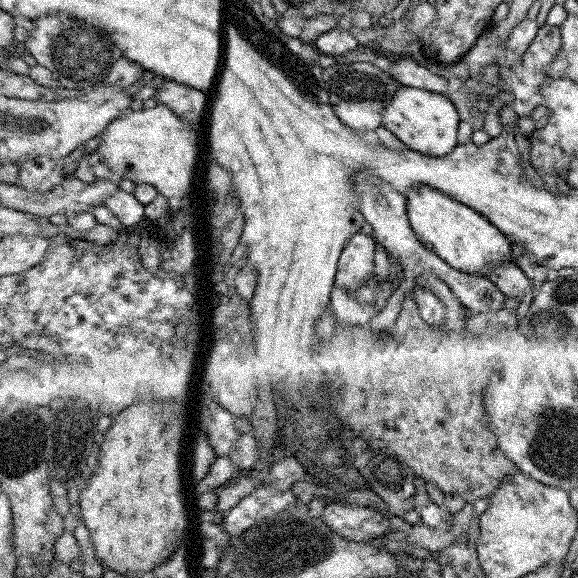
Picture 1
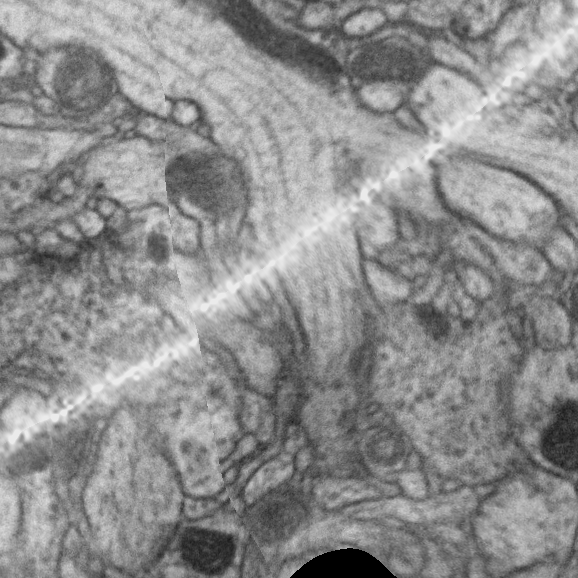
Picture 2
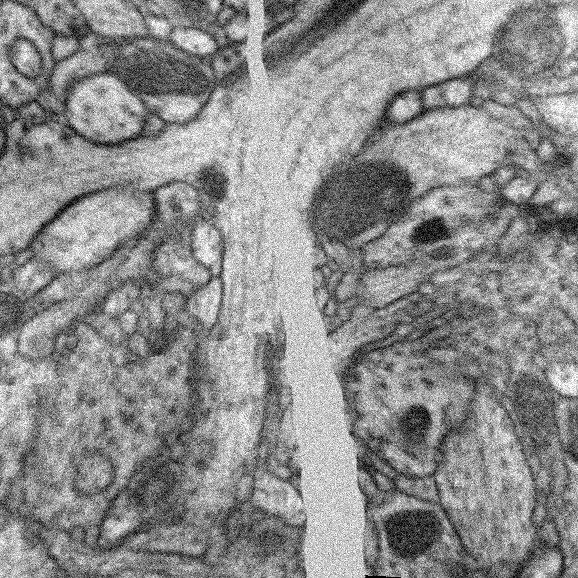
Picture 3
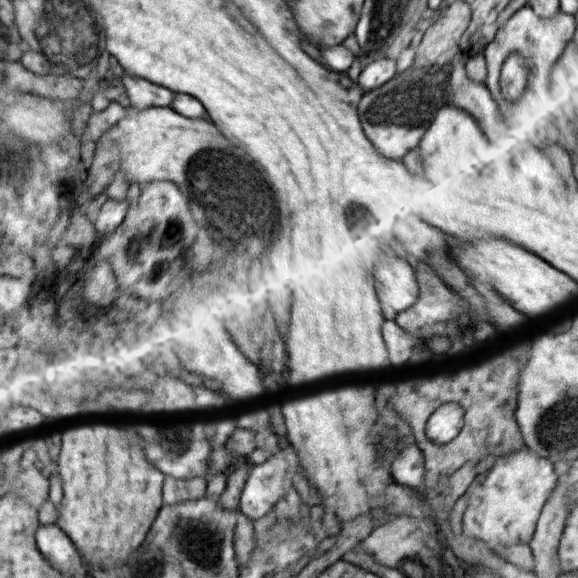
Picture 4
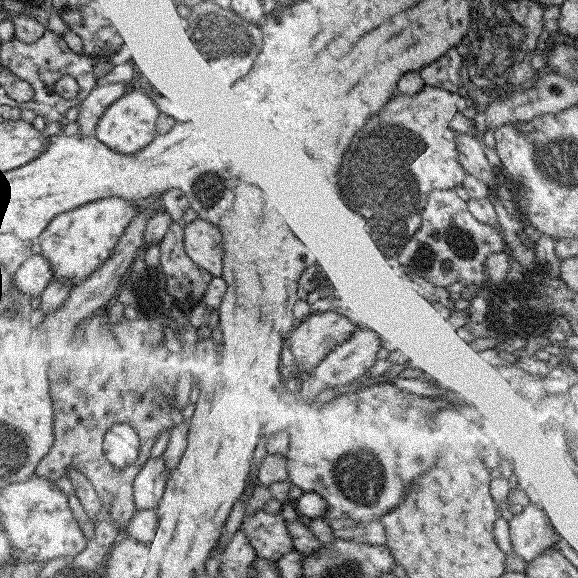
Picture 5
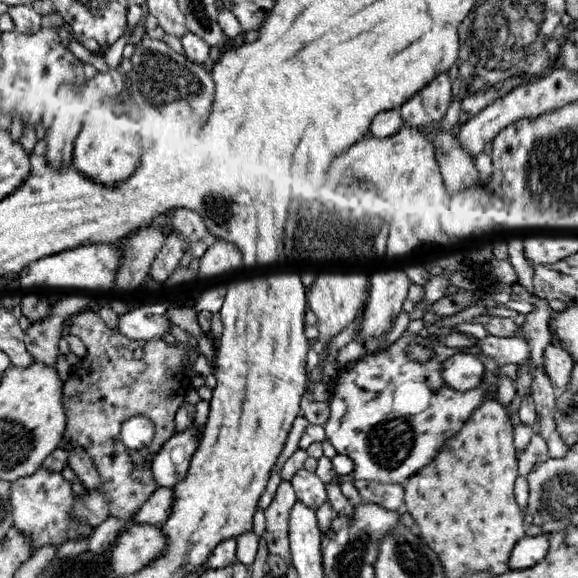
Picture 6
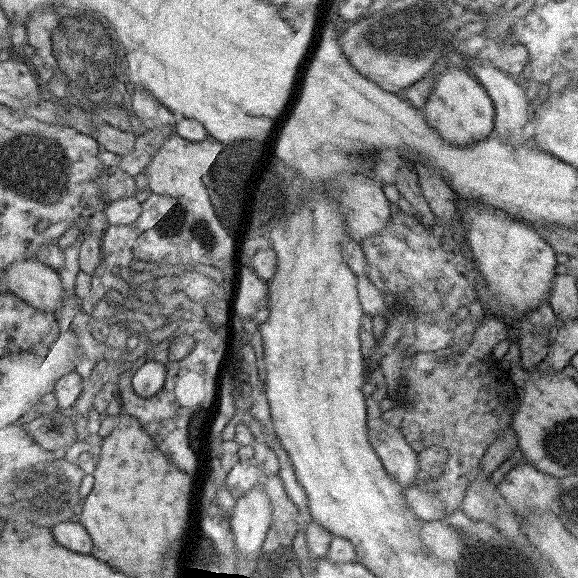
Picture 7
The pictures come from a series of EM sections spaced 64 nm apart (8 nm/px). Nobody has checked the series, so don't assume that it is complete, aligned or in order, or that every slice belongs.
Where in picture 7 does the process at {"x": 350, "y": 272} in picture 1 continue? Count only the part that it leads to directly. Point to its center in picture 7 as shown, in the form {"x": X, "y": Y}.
{"x": 361, "y": 198}

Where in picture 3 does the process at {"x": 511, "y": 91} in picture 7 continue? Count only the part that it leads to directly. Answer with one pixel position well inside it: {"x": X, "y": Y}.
{"x": 84, "y": 63}

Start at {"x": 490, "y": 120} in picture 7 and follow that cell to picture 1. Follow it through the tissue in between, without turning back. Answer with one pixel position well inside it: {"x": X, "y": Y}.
{"x": 424, "y": 120}

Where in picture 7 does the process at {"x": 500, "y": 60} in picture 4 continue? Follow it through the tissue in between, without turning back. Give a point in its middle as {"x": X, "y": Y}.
{"x": 576, "y": 37}

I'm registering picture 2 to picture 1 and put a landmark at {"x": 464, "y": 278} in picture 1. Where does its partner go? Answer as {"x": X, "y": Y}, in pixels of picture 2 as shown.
{"x": 508, "y": 245}

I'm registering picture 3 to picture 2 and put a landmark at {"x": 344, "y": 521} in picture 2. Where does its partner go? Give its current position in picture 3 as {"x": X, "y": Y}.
{"x": 176, "y": 572}

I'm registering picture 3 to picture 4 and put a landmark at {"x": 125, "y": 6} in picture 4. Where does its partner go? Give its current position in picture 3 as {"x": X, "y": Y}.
{"x": 470, "y": 9}

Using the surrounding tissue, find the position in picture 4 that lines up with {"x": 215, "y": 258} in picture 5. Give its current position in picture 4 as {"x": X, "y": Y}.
{"x": 381, "y": 295}

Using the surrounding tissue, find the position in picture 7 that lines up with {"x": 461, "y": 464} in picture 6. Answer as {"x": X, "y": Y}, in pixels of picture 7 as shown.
{"x": 145, "y": 463}

